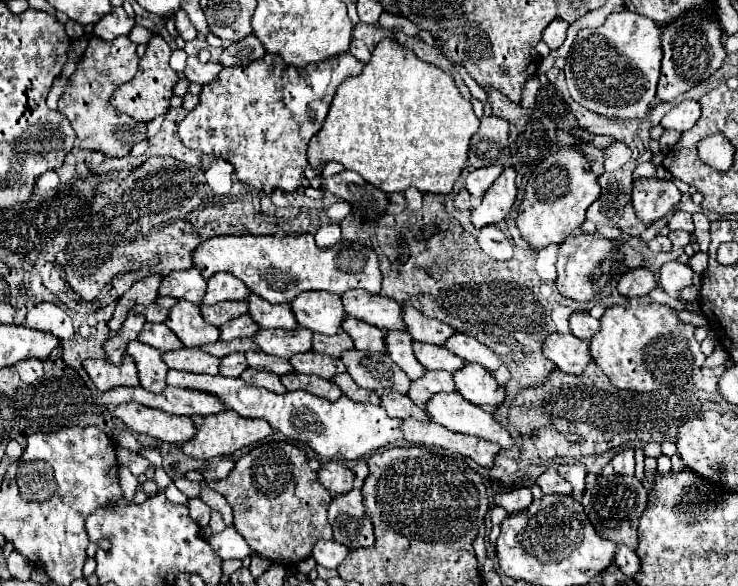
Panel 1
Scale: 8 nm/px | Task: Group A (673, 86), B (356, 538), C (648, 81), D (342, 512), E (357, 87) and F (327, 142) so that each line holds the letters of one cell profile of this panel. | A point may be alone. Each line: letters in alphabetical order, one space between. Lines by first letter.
A
B D
C
E F

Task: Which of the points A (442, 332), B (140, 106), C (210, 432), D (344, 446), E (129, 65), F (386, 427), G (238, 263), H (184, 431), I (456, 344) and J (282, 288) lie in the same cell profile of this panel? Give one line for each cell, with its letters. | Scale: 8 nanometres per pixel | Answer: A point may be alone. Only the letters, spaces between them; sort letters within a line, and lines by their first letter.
A
B
C
D F
E
G J
H
I

